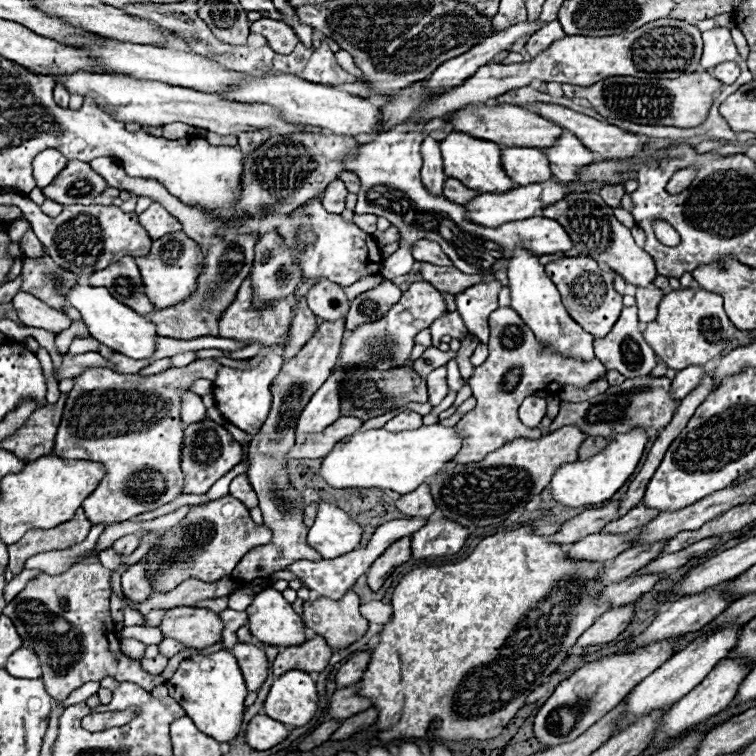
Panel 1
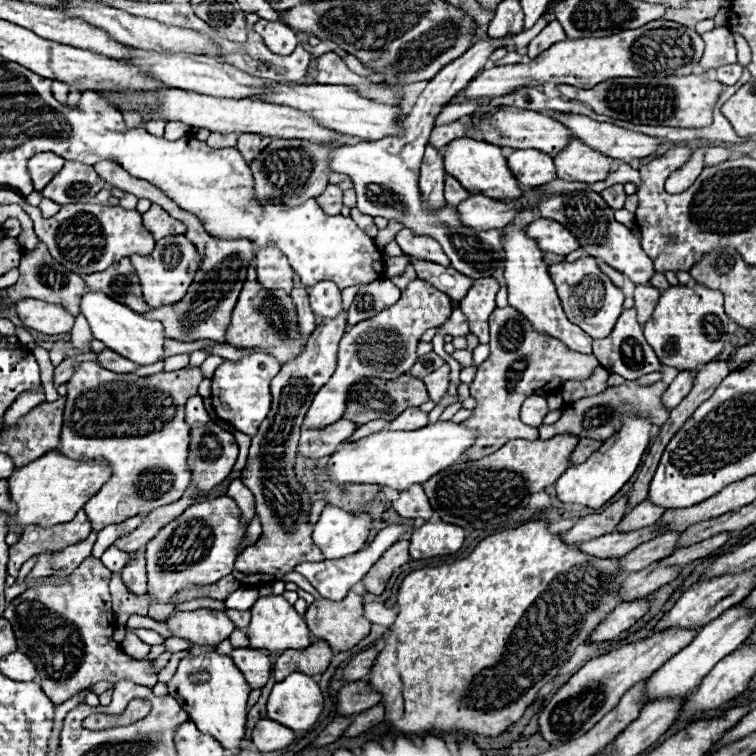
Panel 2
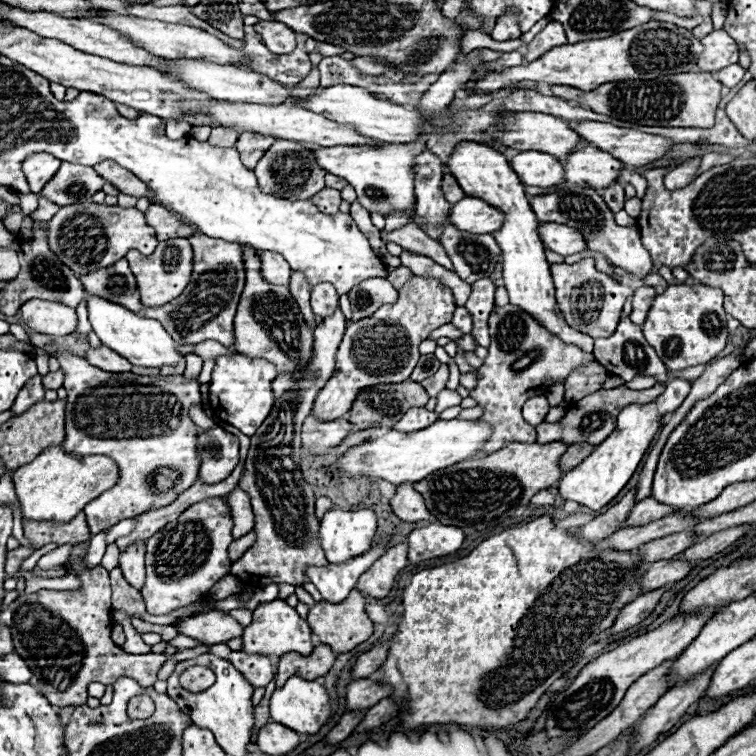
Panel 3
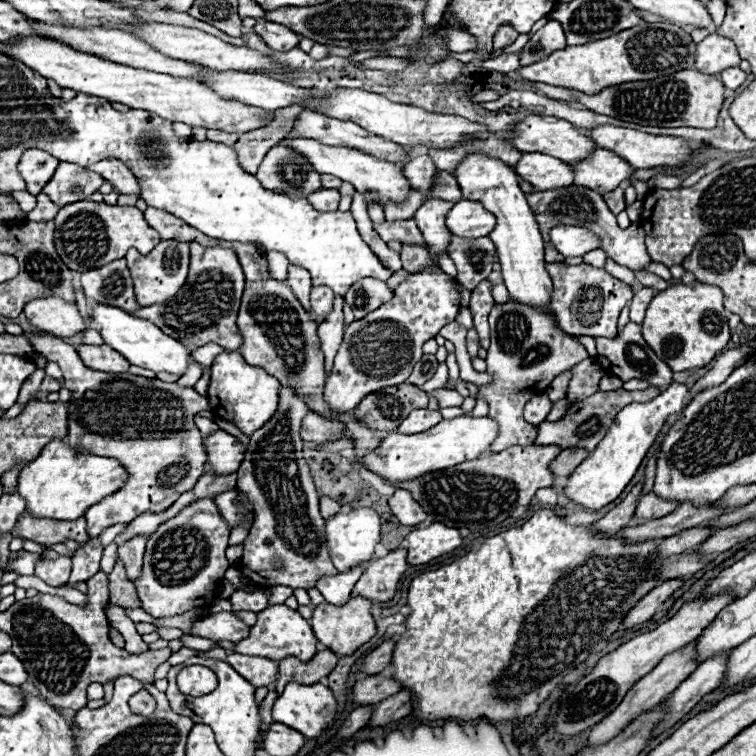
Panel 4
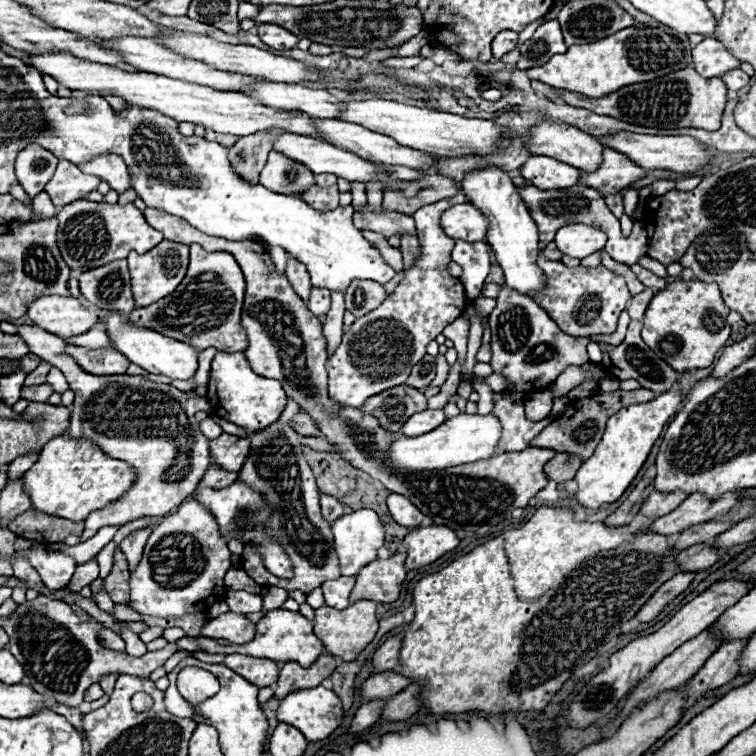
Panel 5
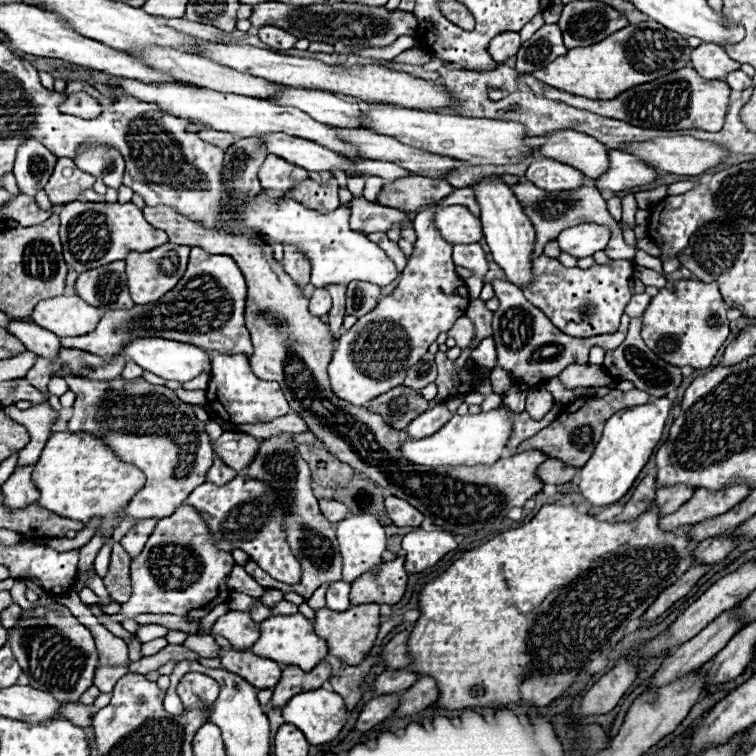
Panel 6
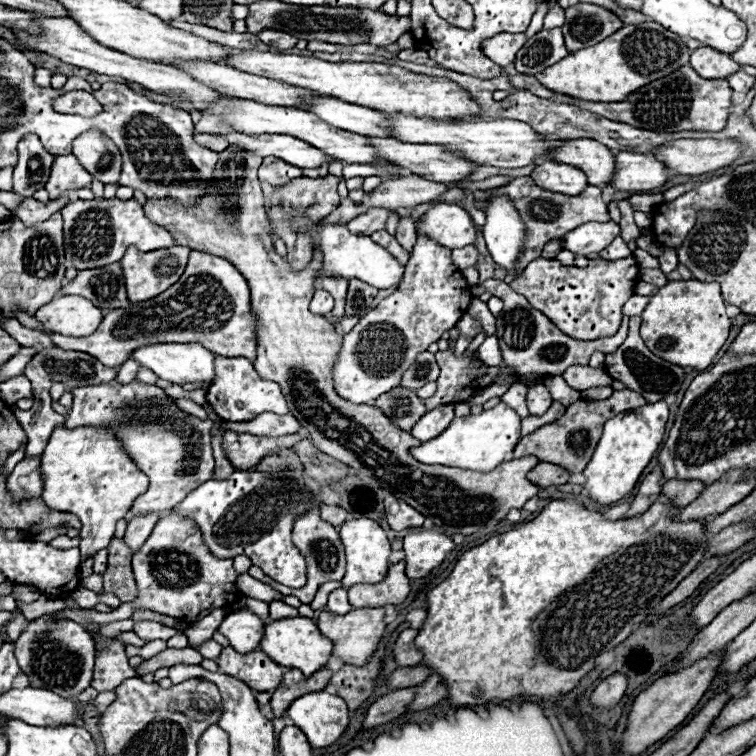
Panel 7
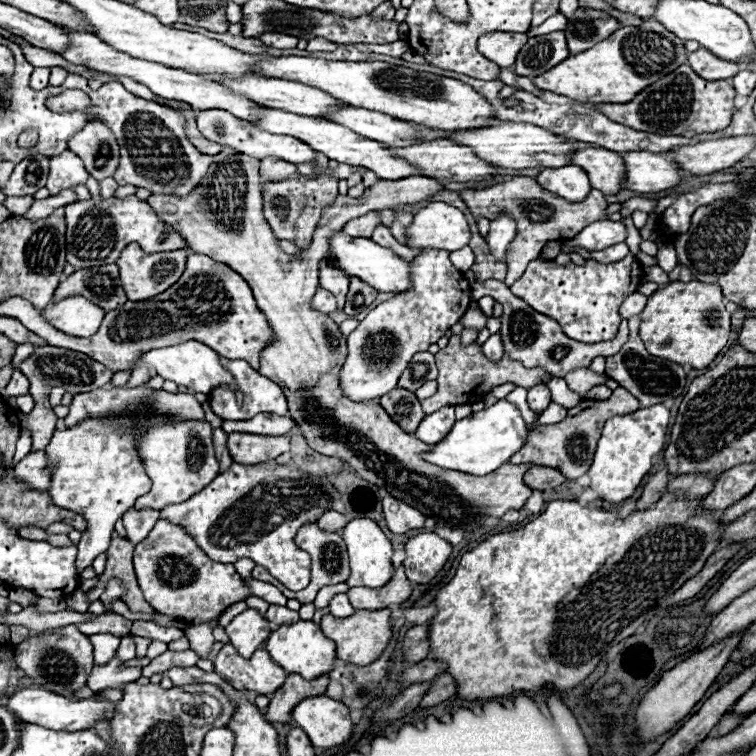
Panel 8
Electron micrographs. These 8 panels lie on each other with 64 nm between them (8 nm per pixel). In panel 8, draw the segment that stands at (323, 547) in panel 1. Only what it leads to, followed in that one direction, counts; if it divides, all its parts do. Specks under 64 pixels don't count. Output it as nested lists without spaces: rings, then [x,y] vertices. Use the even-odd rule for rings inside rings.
[[[354,518],[350,520],[344,530],[342,538],[348,546],[350,556],[350,576],[346,580],[348,586],[368,586],[368,588],[380,588],[392,578],[392,544],[386,538],[386,534],[380,530],[380,526],[370,518]]]

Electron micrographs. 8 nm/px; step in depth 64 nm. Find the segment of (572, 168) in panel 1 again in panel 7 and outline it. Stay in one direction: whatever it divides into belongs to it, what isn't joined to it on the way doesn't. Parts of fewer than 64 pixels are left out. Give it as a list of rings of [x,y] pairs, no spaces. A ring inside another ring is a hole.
[[[624,150],[618,152],[614,158],[616,168],[610,186],[616,190],[648,192],[652,188],[660,188],[670,178],[668,168],[650,154]]]

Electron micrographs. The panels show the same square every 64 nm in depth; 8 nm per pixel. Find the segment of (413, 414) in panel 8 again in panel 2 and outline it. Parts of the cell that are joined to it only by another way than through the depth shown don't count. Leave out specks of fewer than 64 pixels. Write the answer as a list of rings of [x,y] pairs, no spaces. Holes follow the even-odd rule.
[[[402,374],[396,380],[382,380],[382,378],[366,378],[356,382],[348,396],[346,396],[346,412],[344,418],[354,420],[356,424],[366,424],[370,420],[378,420],[378,418],[386,418],[386,420],[394,420],[402,410],[412,408],[412,406],[420,406],[424,402],[428,402],[428,392],[422,380],[414,378],[412,374]]]

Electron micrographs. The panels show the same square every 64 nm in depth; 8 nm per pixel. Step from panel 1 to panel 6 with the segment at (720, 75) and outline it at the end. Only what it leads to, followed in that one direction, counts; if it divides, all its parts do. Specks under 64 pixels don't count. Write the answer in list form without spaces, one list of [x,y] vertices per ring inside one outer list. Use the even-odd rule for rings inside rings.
[[[734,70],[734,72],[730,72],[730,74],[726,76],[726,82],[728,82],[728,86],[730,86],[732,90],[742,92],[744,88],[748,88],[748,86],[752,84],[752,78],[746,76],[742,70]]]

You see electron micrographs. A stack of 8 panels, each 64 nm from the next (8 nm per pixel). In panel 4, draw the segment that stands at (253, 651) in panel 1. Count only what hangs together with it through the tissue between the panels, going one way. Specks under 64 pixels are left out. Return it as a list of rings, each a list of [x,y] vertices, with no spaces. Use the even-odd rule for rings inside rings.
[[[230,654],[226,658],[226,662],[238,672],[242,674],[252,686],[260,688],[260,686],[268,686],[276,680],[276,672],[278,666],[276,662],[272,662],[270,658],[260,658],[260,656],[244,656],[244,654]]]

